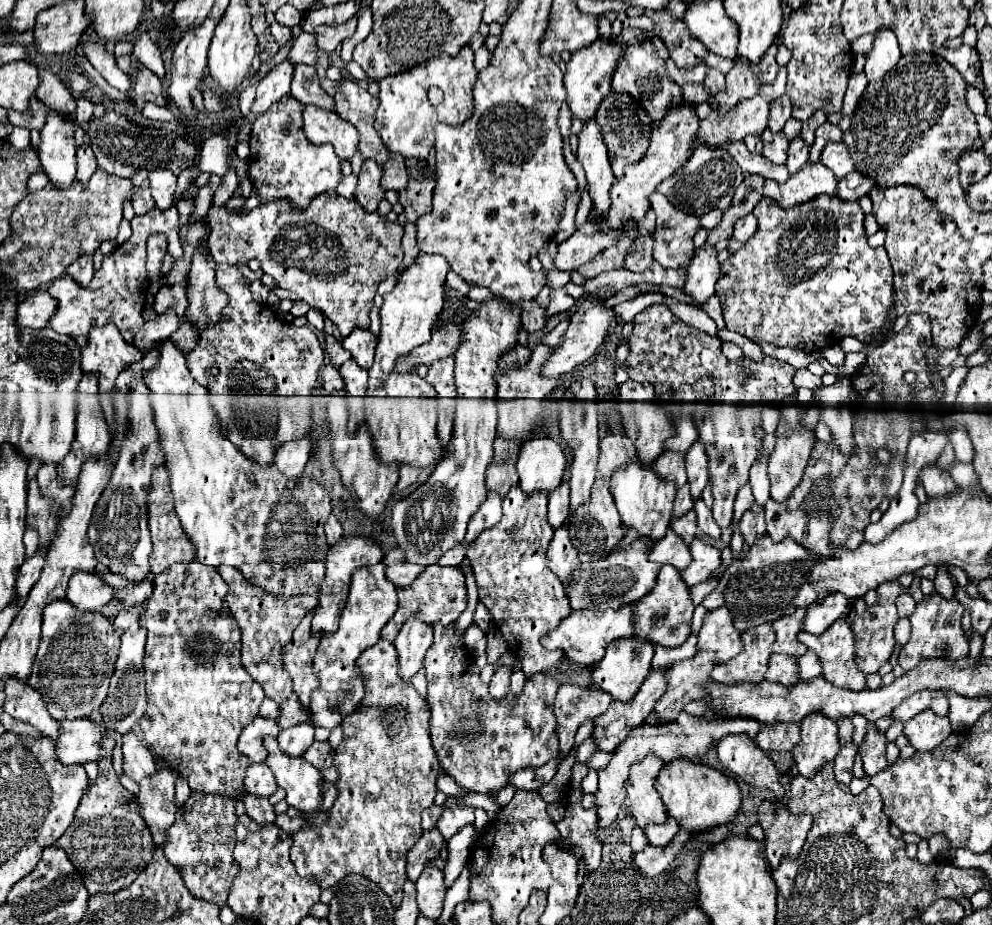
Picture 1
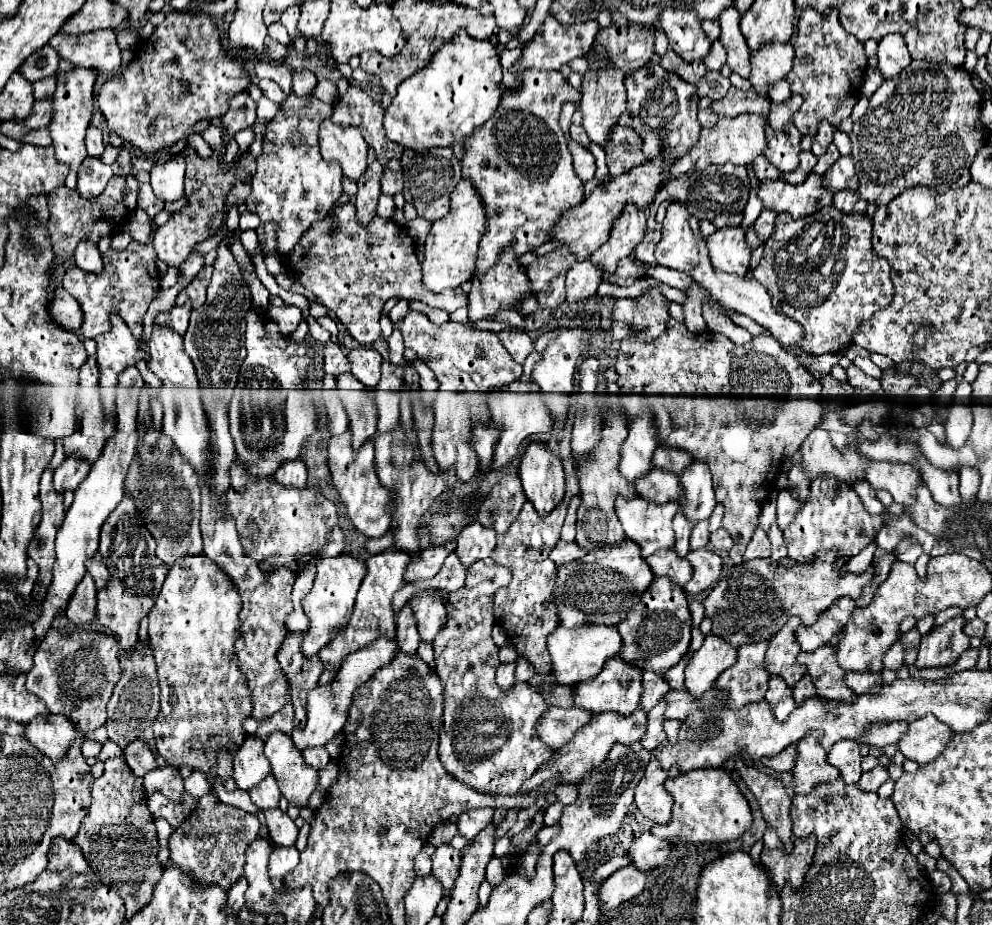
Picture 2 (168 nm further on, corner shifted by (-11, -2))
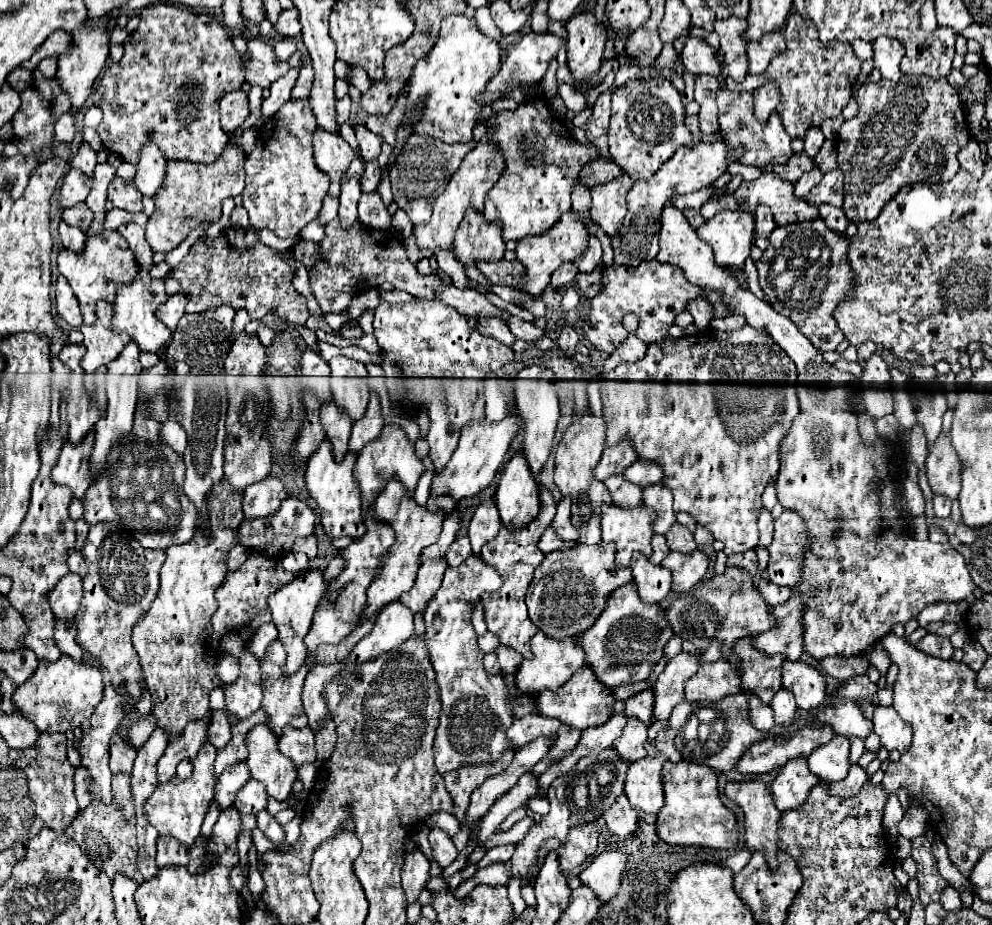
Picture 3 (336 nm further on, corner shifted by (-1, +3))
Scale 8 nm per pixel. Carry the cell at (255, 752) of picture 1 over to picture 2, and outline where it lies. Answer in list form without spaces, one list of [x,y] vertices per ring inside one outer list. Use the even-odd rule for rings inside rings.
[[[249,736],[233,758],[233,780],[239,790],[251,790],[269,774],[269,760],[263,754],[263,742]]]

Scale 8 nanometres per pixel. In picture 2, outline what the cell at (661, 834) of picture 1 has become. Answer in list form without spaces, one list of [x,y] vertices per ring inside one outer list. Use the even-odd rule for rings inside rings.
[[[643,832],[627,850],[631,866],[635,866],[639,872],[647,872],[665,864],[667,856],[669,856],[669,842],[655,838],[651,832]]]

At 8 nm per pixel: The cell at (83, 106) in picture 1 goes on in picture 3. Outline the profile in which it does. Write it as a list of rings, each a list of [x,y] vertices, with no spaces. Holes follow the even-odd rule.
[[[83,141],[83,143],[79,145],[79,149],[77,149],[77,153],[73,155],[71,165],[77,167],[77,169],[81,169],[83,173],[91,175],[93,169],[95,169],[95,165],[97,165],[97,151],[95,151],[89,143]]]

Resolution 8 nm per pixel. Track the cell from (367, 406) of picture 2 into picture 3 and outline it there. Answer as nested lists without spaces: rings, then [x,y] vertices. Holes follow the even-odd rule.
[[[325,401],[321,405],[321,423],[327,431],[327,439],[333,445],[335,461],[343,461],[349,449],[349,435],[355,421],[351,421],[351,417],[347,417],[343,409],[335,405],[335,401]]]

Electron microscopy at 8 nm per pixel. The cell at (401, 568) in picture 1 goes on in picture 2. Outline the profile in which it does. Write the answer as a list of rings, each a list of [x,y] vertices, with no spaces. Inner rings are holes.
[[[447,542],[443,546],[435,546],[435,548],[429,548],[429,550],[423,550],[421,552],[421,560],[419,562],[411,562],[407,566],[407,572],[405,572],[405,582],[415,582],[415,580],[427,580],[427,578],[433,578],[441,566],[443,566],[443,560],[455,550],[455,542]]]

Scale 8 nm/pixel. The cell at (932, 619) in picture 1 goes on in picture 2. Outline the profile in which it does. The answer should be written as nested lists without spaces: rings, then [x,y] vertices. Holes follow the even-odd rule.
[[[959,616],[931,630],[919,644],[919,656],[915,666],[939,668],[939,666],[955,664],[961,652],[969,648],[969,636],[965,636],[961,630],[963,624],[965,624],[965,618]]]

